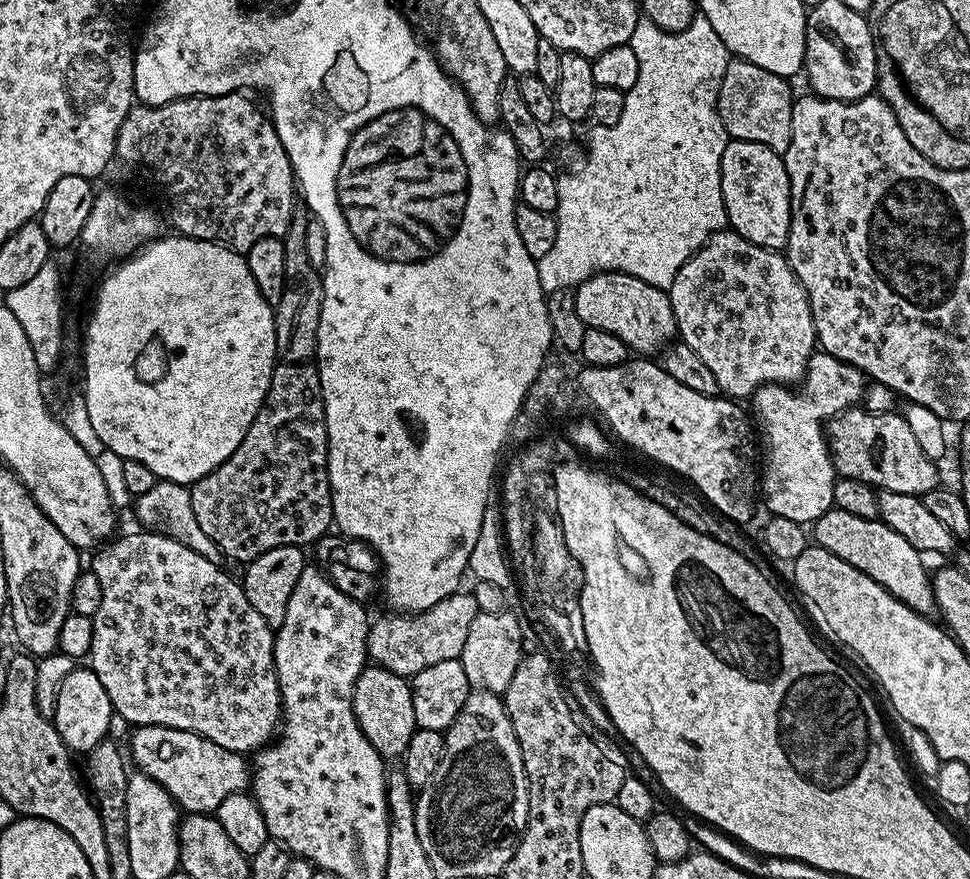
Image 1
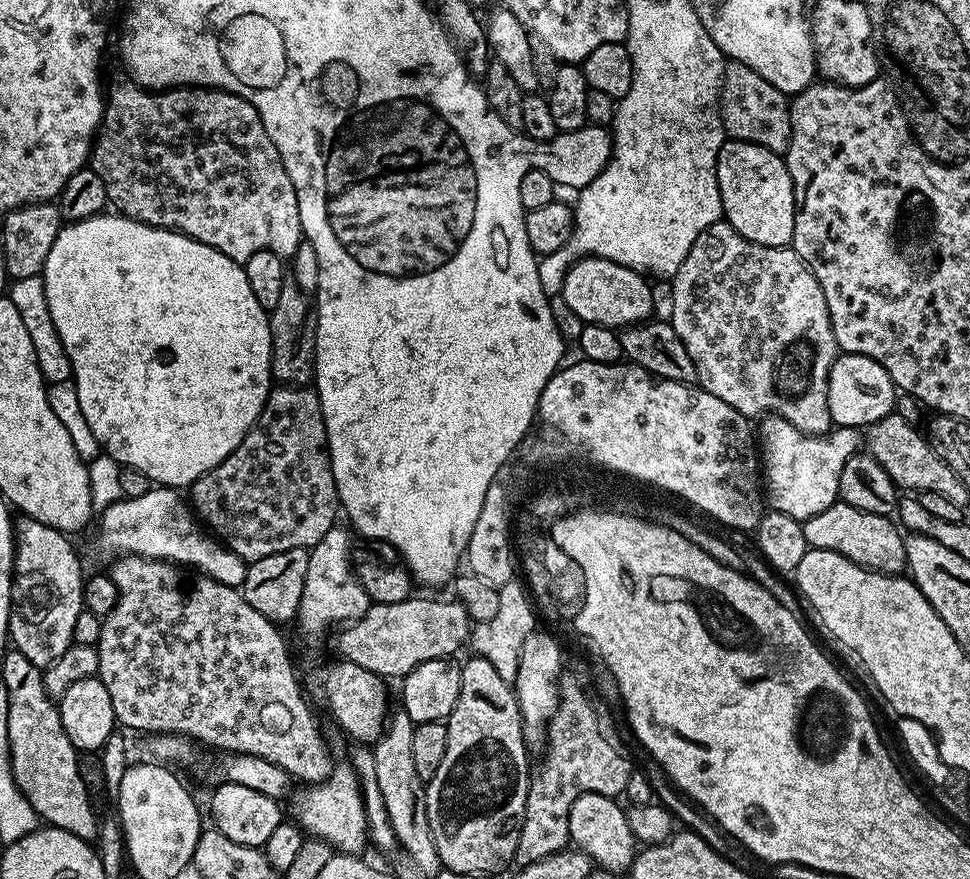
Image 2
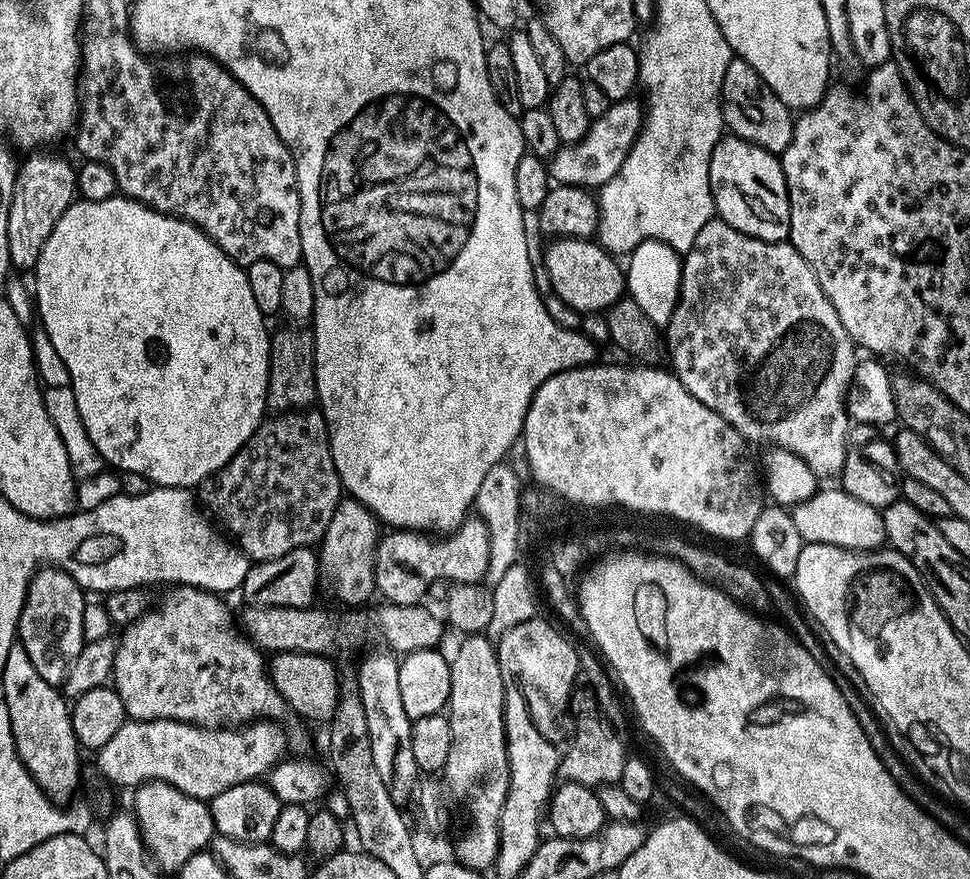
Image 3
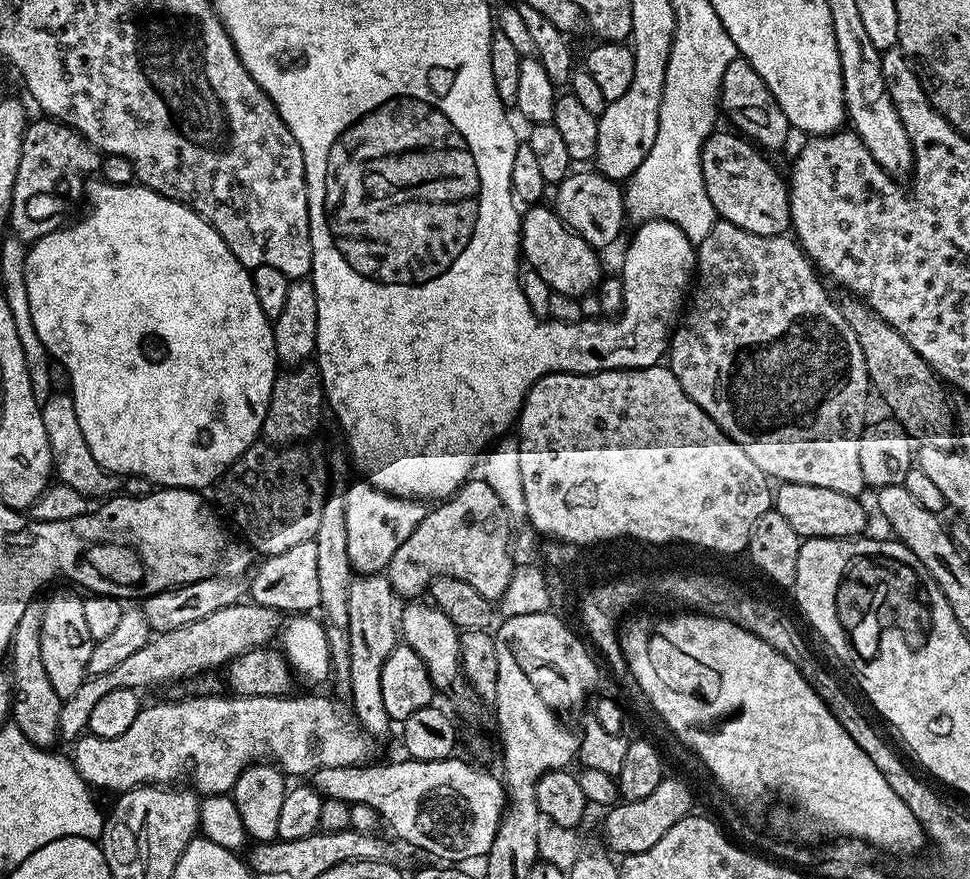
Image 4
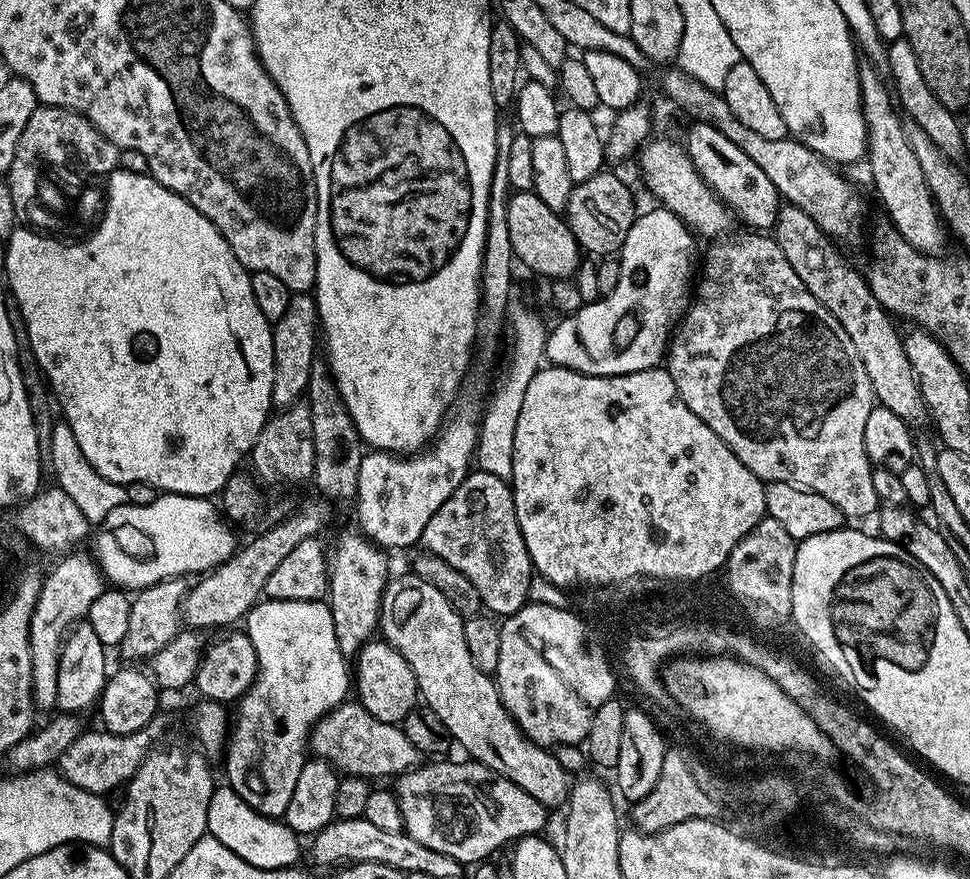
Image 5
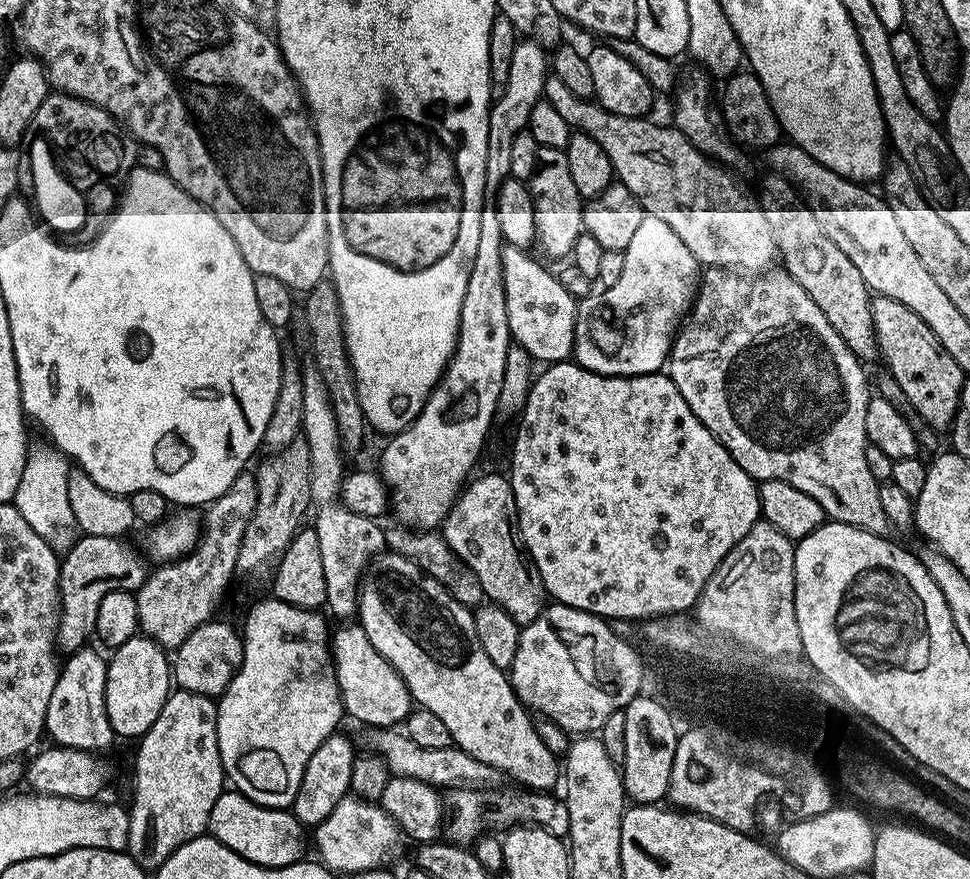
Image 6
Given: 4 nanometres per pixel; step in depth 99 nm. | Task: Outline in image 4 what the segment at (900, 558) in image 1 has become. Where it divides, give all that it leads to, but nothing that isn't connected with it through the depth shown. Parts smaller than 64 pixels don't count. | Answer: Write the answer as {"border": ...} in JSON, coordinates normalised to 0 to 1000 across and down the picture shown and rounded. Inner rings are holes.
{"border":[[[805,549],[798,560],[798,580],[814,594],[827,612],[835,614],[872,614],[882,612],[895,596],[895,582],[880,564],[851,554]]]}

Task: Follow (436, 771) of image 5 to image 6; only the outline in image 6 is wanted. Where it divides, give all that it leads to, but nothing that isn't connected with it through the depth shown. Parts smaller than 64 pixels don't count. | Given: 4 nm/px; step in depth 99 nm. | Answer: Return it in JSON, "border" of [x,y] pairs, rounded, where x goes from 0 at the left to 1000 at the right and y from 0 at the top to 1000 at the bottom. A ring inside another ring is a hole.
{"border":[[[467,896],[460,906],[460,951],[465,959],[475,962],[490,961],[500,950],[499,933],[512,937],[515,944],[524,944],[532,939],[564,942],[567,949],[585,952],[588,944],[588,922],[584,922],[580,908],[569,907],[565,901],[552,899],[537,900],[536,910],[521,899],[499,900],[494,896]]]}

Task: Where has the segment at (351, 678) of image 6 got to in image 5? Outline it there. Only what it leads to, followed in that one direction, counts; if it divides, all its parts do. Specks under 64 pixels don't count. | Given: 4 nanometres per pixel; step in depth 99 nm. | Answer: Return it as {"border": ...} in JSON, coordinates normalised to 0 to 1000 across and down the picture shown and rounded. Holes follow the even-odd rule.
{"border":[[[385,726],[371,739],[365,751],[365,792],[390,821],[412,824],[431,801],[429,768],[423,762],[423,753],[406,739],[395,726]]]}

